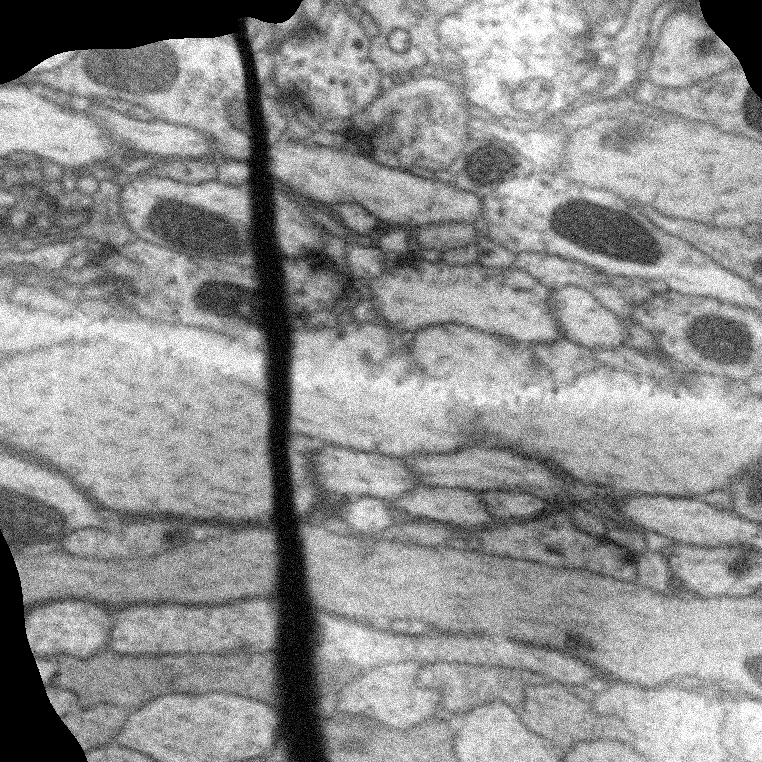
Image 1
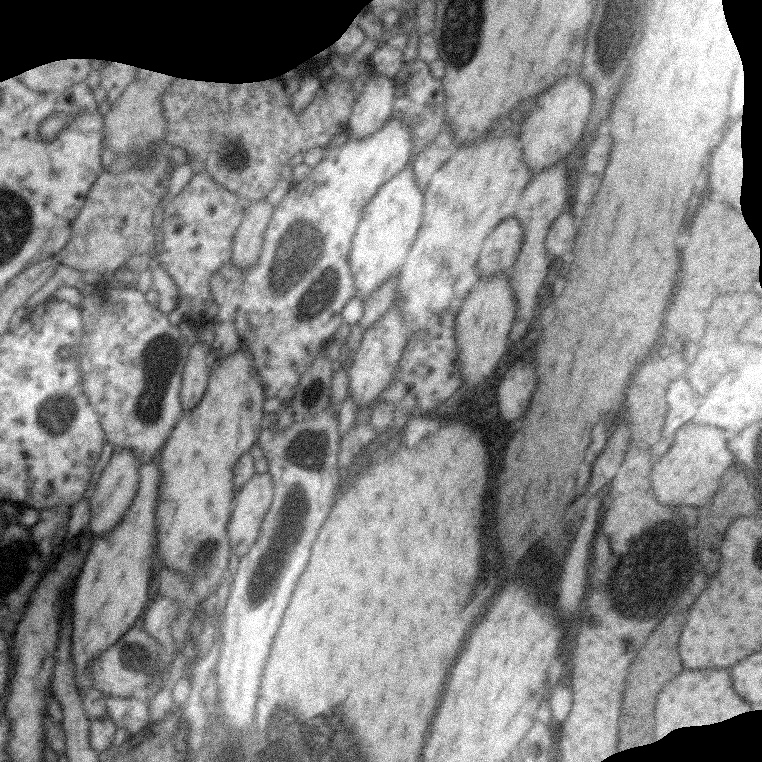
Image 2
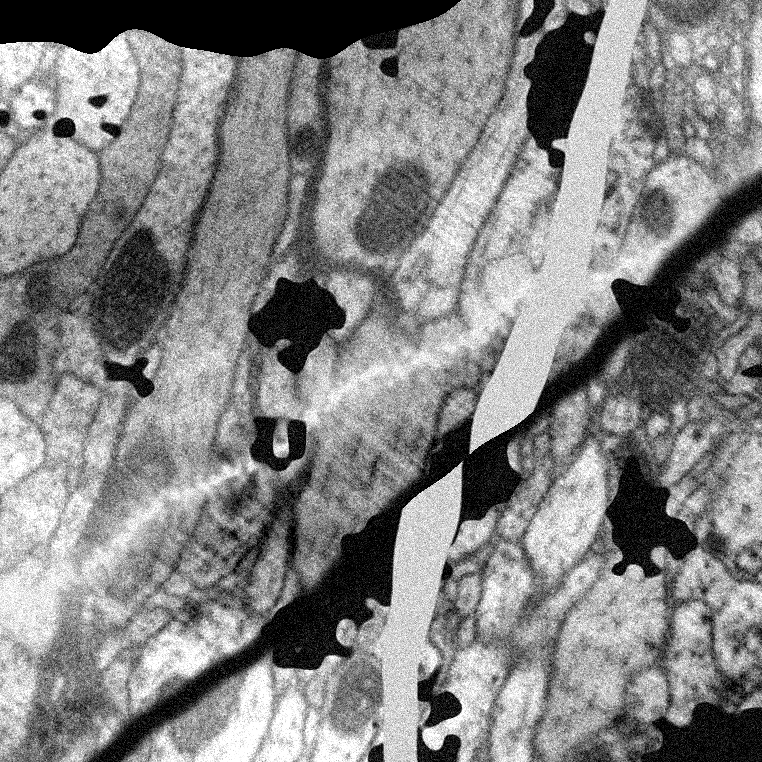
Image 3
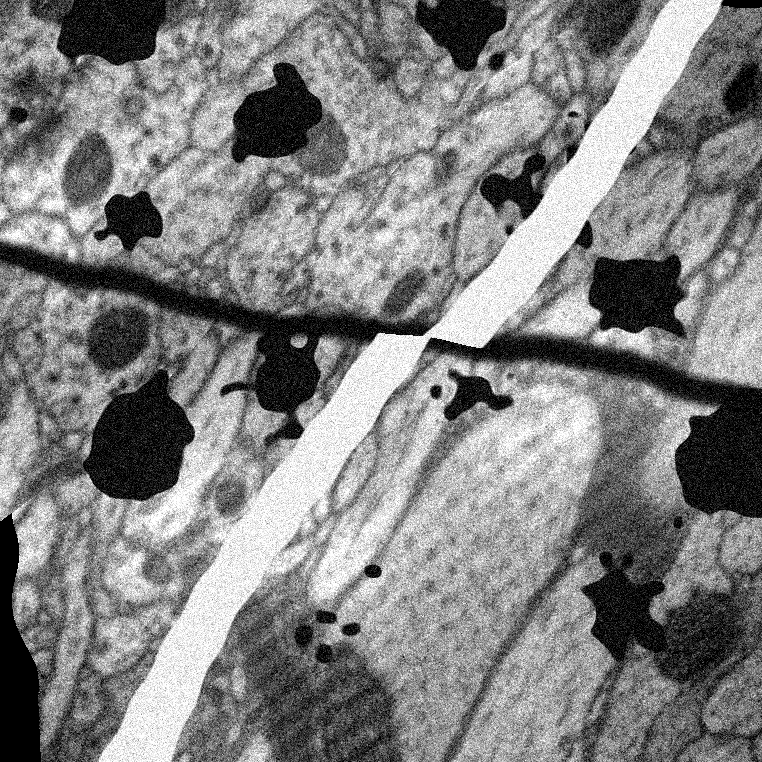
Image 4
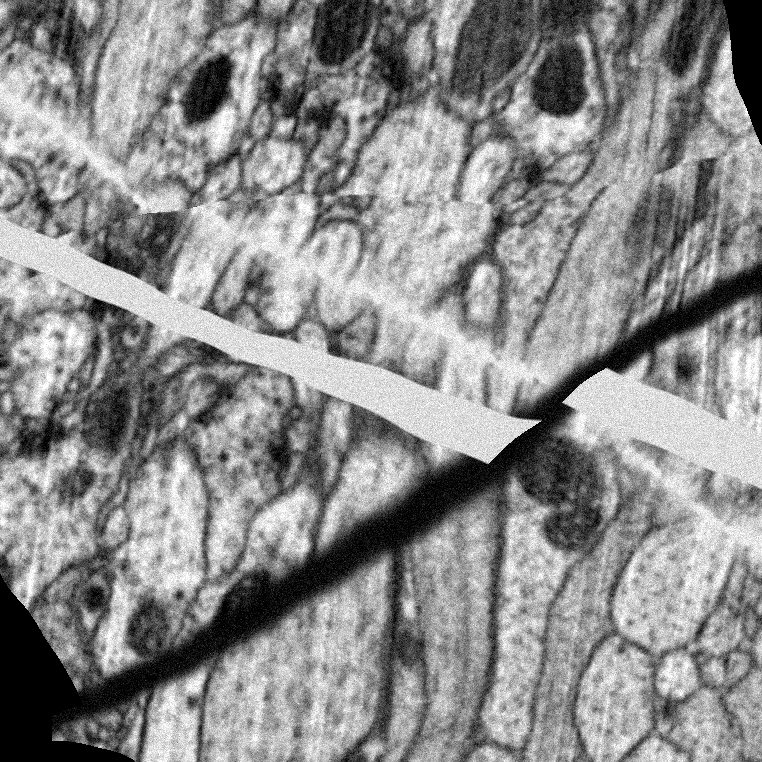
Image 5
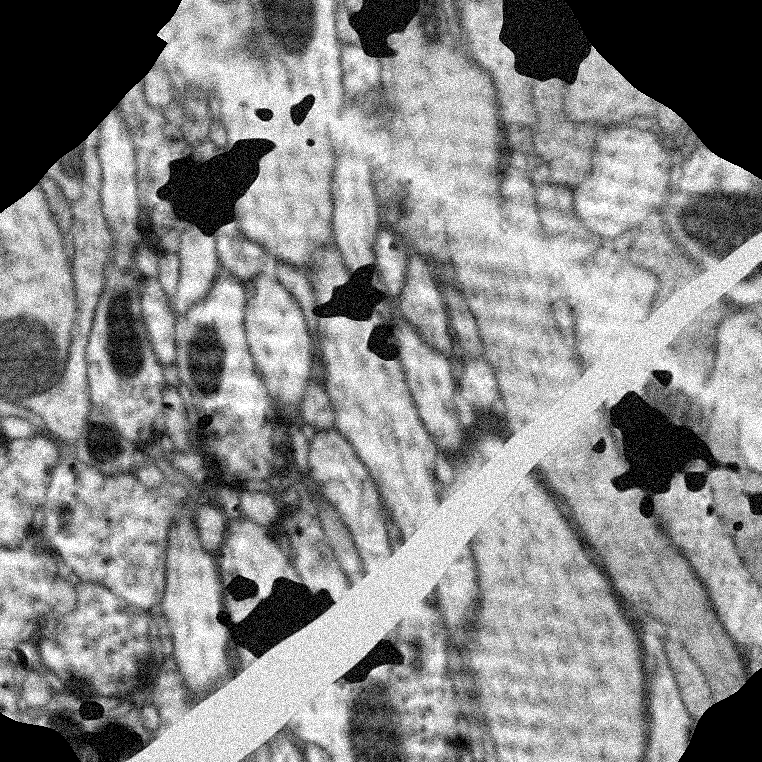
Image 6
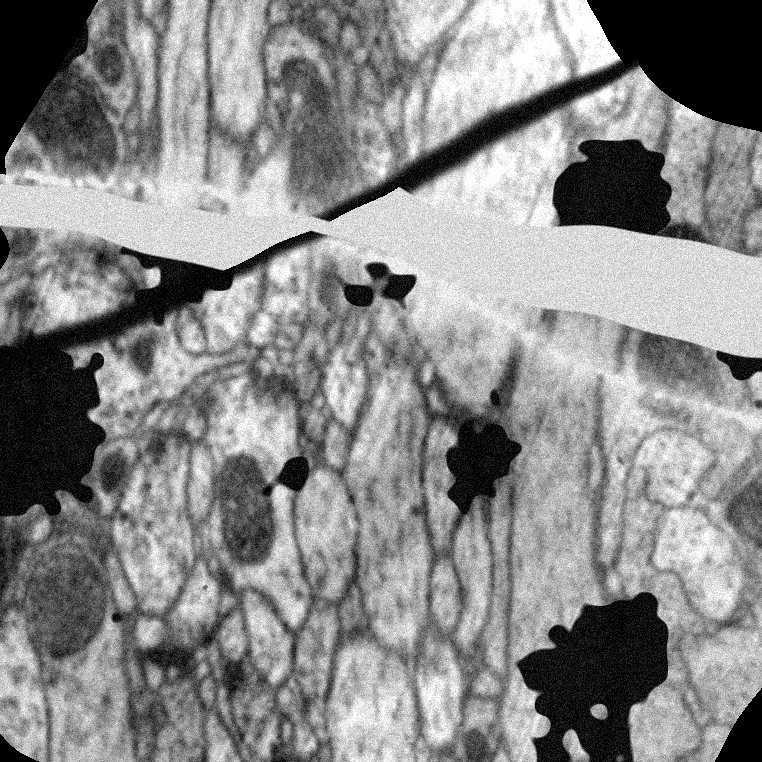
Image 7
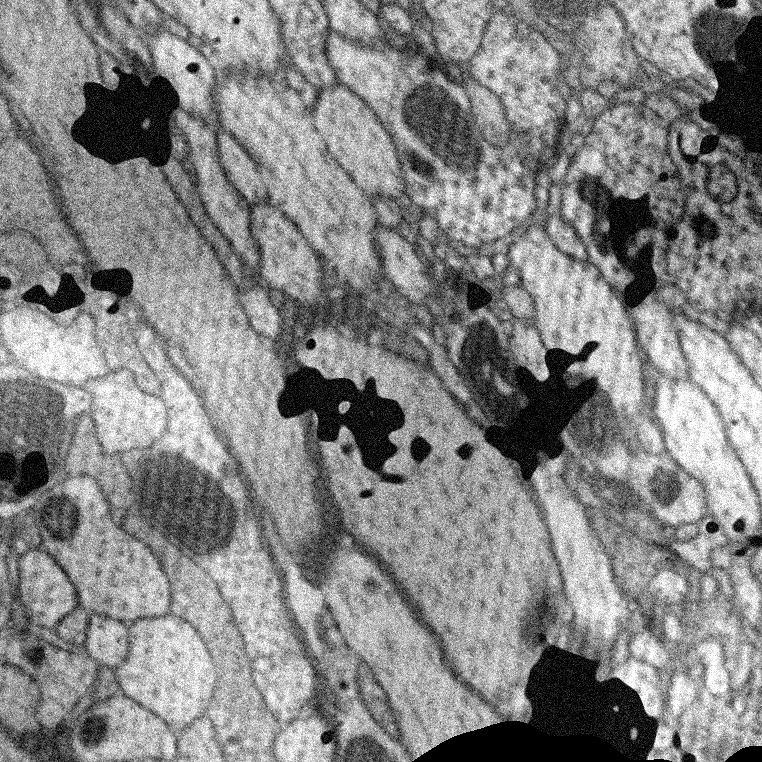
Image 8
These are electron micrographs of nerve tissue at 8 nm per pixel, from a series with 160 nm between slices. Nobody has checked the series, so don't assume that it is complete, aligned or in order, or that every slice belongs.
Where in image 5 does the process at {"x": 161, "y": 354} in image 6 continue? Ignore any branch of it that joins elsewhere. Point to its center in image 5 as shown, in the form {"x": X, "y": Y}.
{"x": 225, "y": 180}

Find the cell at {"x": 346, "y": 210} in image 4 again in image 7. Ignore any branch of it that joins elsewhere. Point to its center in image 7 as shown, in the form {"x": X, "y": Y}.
{"x": 200, "y": 501}

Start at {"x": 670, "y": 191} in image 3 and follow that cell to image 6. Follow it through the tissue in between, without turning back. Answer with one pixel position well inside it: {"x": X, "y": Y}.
{"x": 326, "y": 697}

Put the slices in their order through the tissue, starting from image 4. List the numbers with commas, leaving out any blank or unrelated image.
4, 2, 8, 7, 6, 1, 5, 3

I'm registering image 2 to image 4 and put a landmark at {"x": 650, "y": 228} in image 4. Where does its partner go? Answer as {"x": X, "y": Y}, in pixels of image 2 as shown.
{"x": 506, "y": 174}

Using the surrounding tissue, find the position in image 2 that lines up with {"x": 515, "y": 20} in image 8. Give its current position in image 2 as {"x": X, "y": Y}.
{"x": 199, "y": 177}

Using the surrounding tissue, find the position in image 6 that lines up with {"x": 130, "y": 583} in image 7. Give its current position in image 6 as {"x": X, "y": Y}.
{"x": 83, "y": 341}

